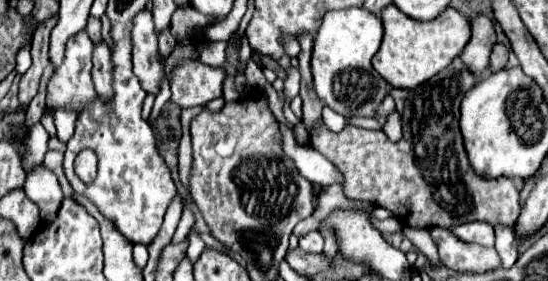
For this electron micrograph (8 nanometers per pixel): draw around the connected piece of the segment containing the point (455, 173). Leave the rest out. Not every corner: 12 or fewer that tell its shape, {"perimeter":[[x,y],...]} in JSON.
{"perimeter":[[456,57],[410,89],[402,139],[316,141],[344,195],[404,227],[508,225],[512,179],[474,175]]}

